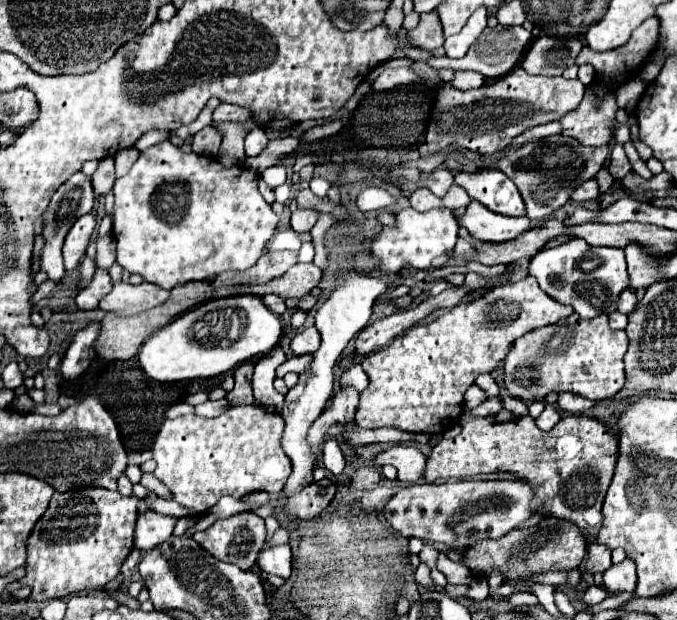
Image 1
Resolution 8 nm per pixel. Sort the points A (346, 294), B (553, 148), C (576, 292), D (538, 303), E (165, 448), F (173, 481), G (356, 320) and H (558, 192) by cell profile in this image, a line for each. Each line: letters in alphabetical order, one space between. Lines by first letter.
A G
B H
C
D
E F

